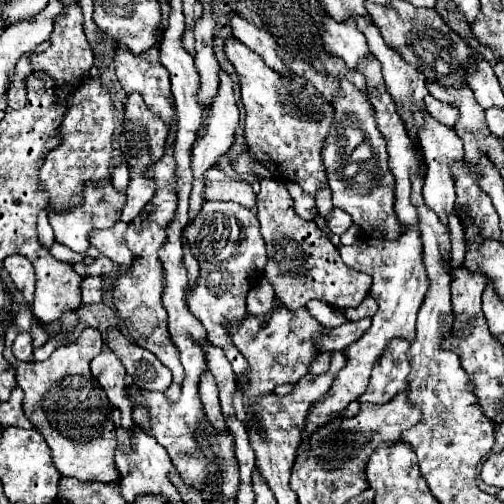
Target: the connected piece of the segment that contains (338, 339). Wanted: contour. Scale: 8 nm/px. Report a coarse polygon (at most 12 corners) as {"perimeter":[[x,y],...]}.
{"perimeter":[[371,319],[329,329],[321,351],[345,349],[369,329]]}

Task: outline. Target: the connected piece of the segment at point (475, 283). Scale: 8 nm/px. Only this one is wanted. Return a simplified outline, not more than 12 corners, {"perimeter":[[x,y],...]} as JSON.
{"perimeter":[[465,267],[451,283],[453,315],[481,319],[485,279]]}

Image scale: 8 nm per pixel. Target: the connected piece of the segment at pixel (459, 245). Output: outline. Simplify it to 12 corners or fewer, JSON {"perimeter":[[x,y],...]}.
{"perimeter":[[457,213],[449,215],[451,267],[465,259],[465,231]]}

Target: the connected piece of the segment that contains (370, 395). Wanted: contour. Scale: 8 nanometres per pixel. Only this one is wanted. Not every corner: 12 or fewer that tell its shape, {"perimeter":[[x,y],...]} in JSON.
{"perimeter":[[399,339],[373,367],[359,403],[387,403],[409,387],[409,343]]}

